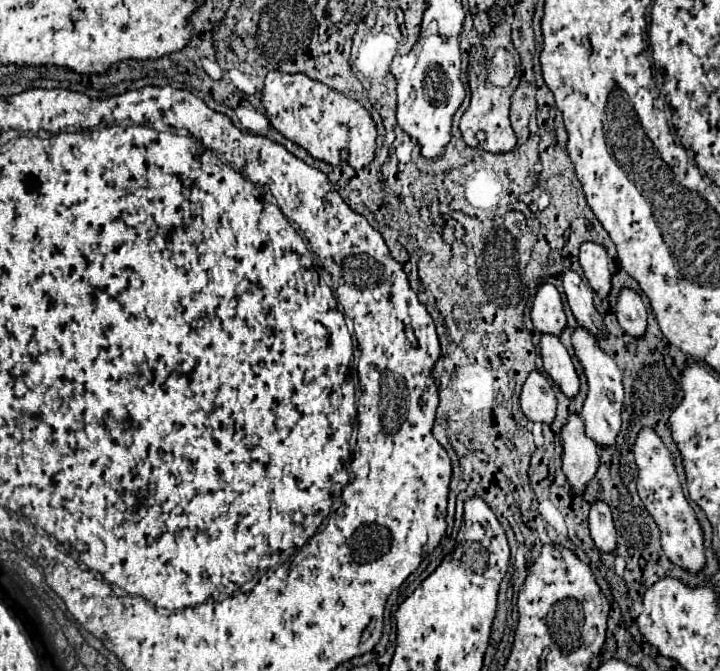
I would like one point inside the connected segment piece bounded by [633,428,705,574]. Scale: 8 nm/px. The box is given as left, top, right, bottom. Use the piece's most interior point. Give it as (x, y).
(658, 485)

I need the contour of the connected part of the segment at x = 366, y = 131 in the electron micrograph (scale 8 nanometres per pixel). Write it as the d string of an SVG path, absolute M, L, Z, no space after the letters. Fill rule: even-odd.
M274 70L267 74L264 84L261 102L271 126L277 128L283 136L291 138L313 158L327 164L349 164L355 170L371 164L375 156L377 126L359 102L311 78L305 78L303 84L303 74L283 74ZM309 100L313 100L313 104L309 104Z

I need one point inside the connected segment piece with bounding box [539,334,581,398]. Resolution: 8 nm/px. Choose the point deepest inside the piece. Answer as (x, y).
(556, 359)

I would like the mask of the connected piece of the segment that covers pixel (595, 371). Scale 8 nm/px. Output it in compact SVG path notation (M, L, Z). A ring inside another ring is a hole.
M577 328L573 332L573 346L575 346L575 354L577 354L579 362L585 368L585 376L589 382L587 398L585 398L585 404L581 410L581 420L585 424L585 432L599 448L613 446L619 436L619 430L621 430L621 408L623 408L621 370L617 368L615 360L599 348L597 340L593 336L589 336L589 332L585 328Z

